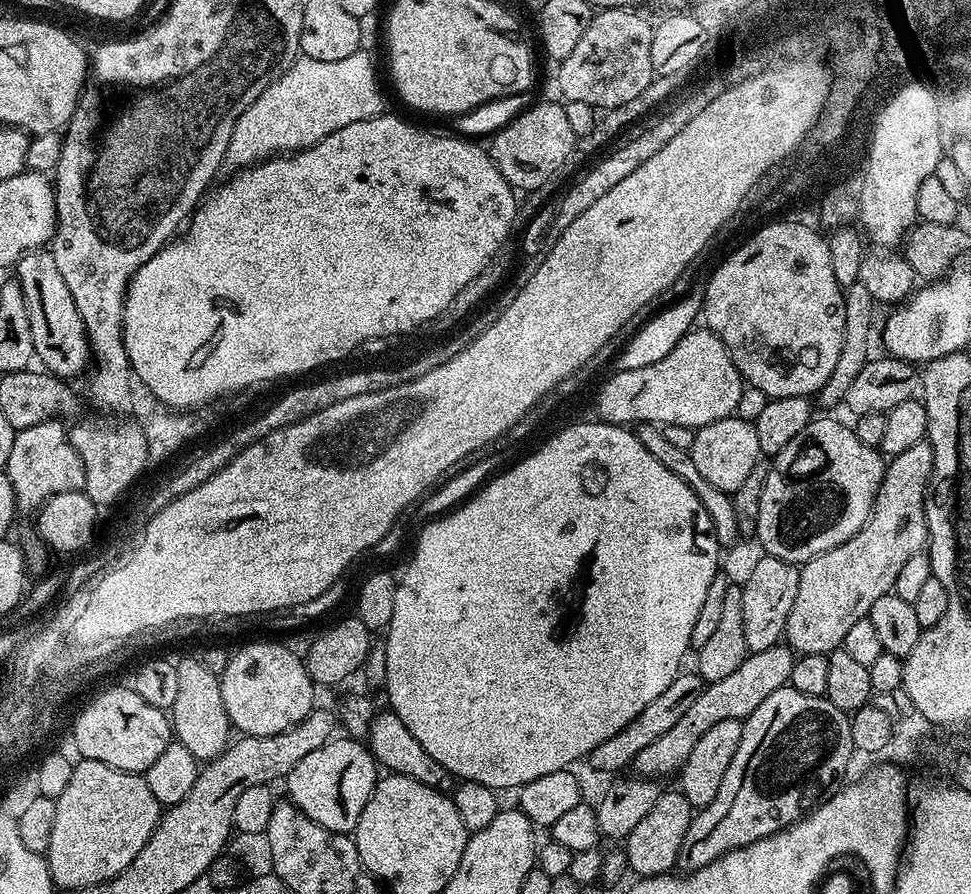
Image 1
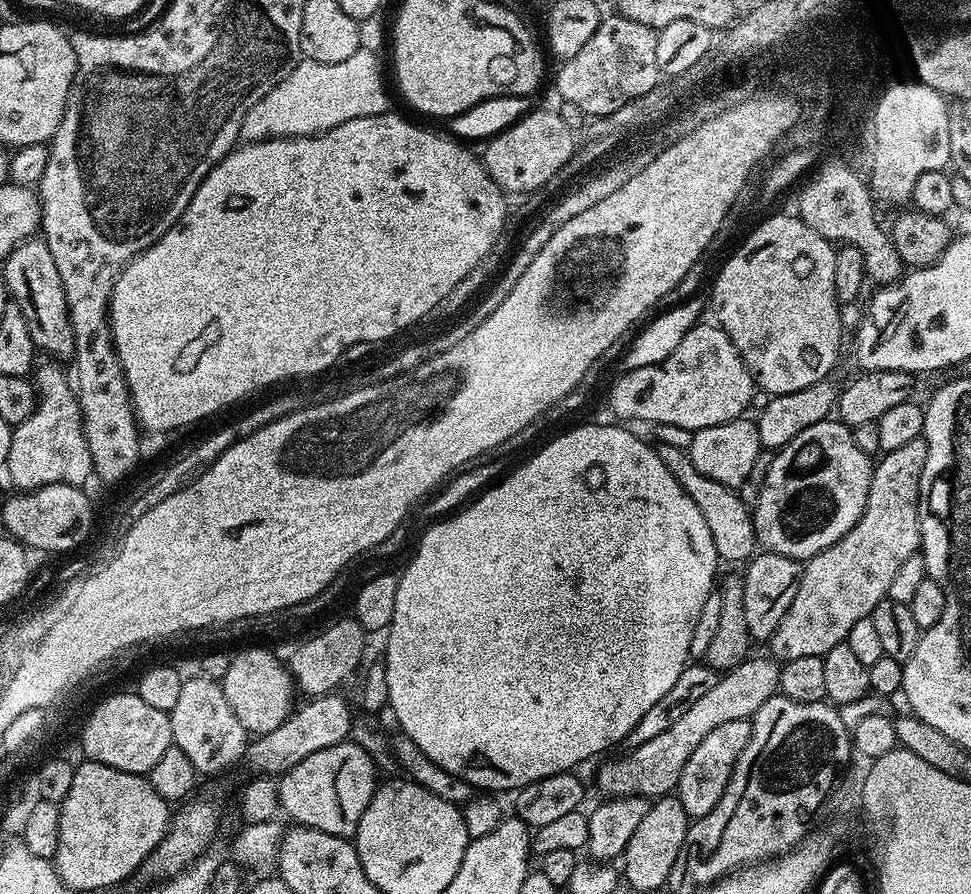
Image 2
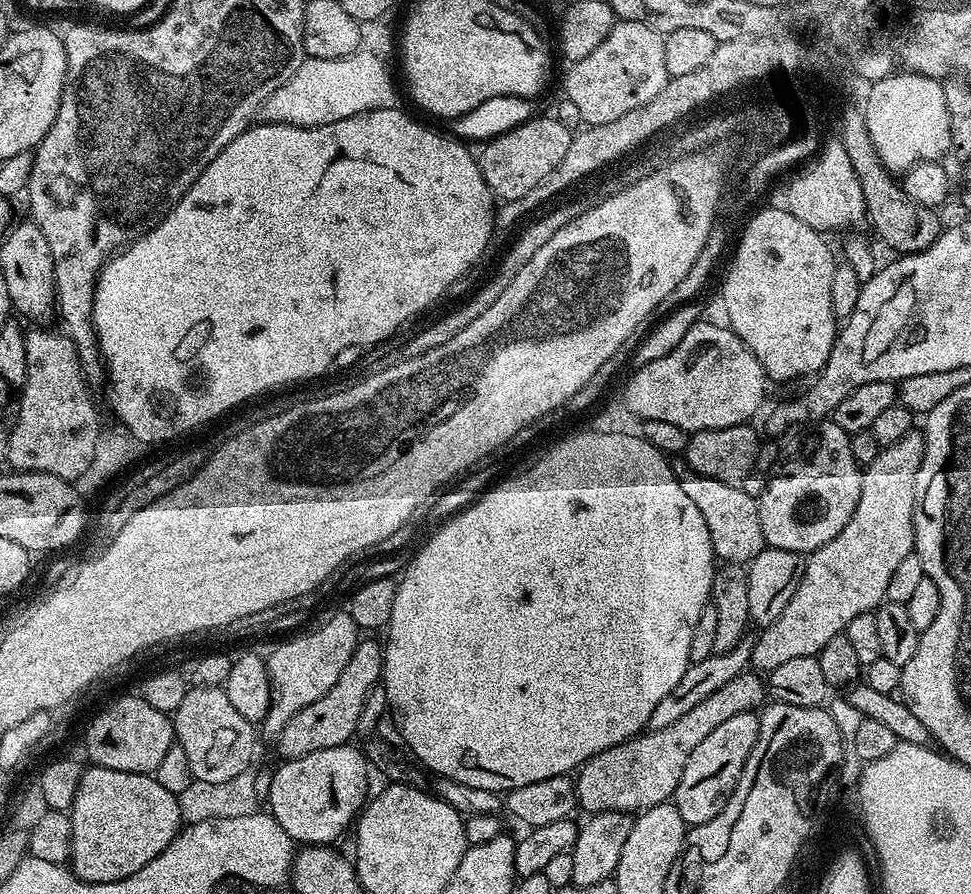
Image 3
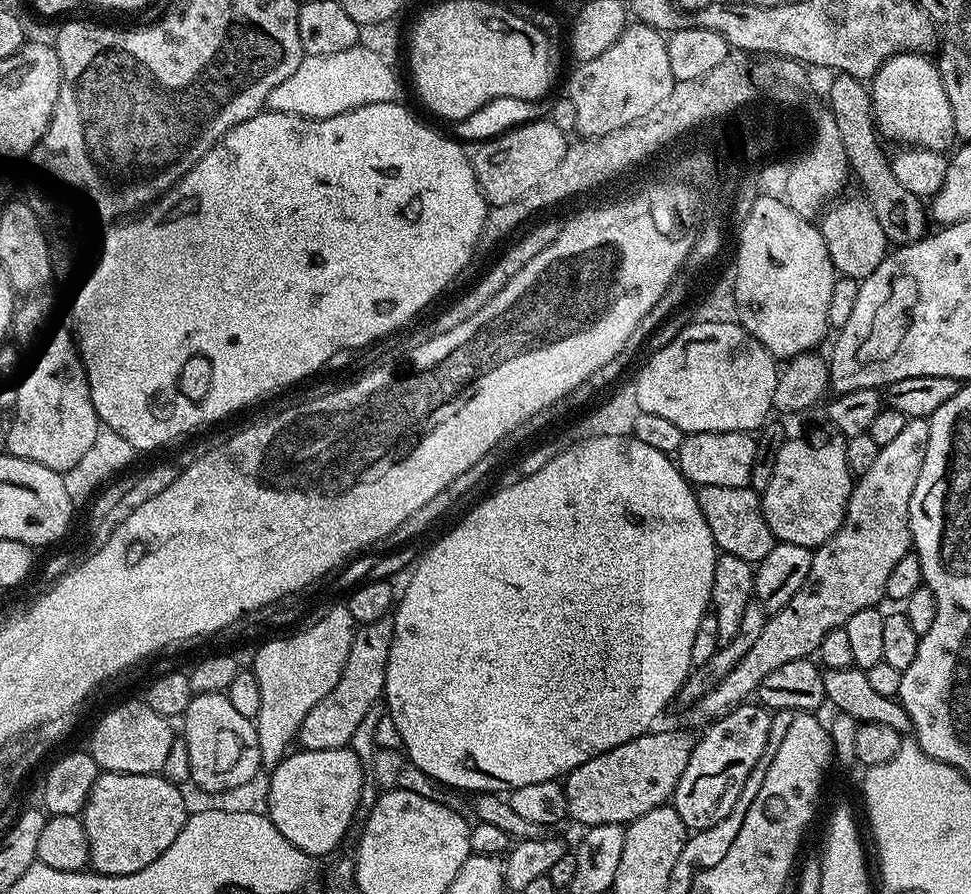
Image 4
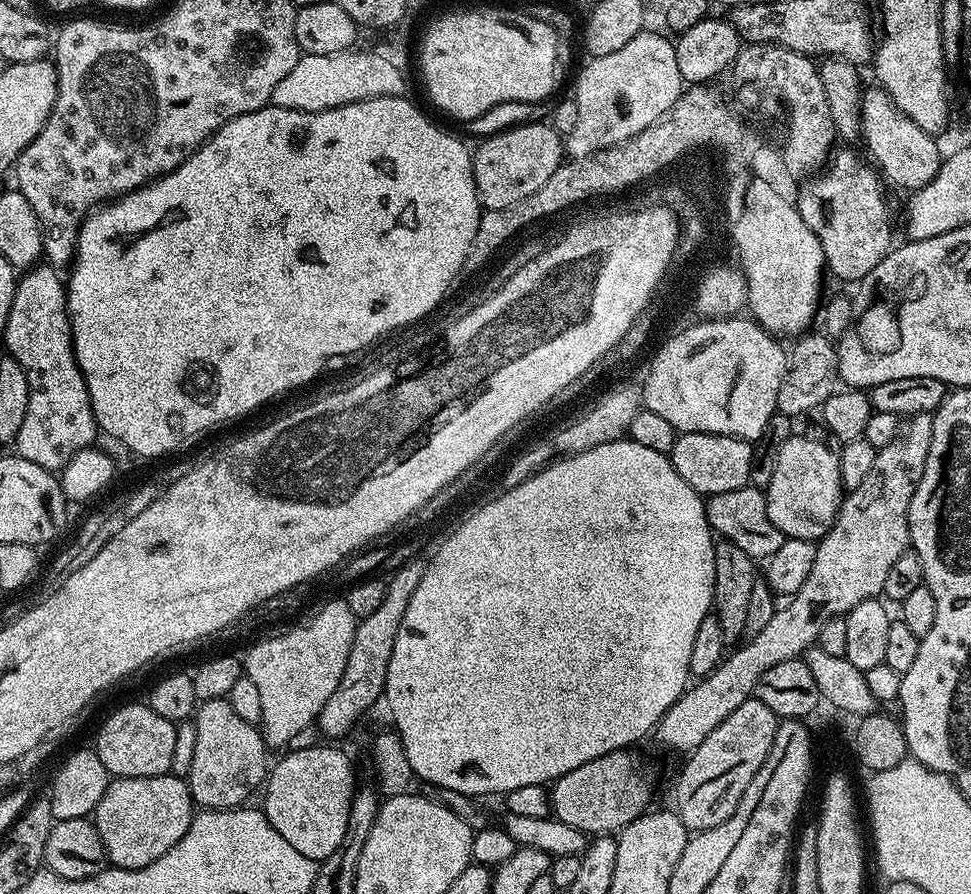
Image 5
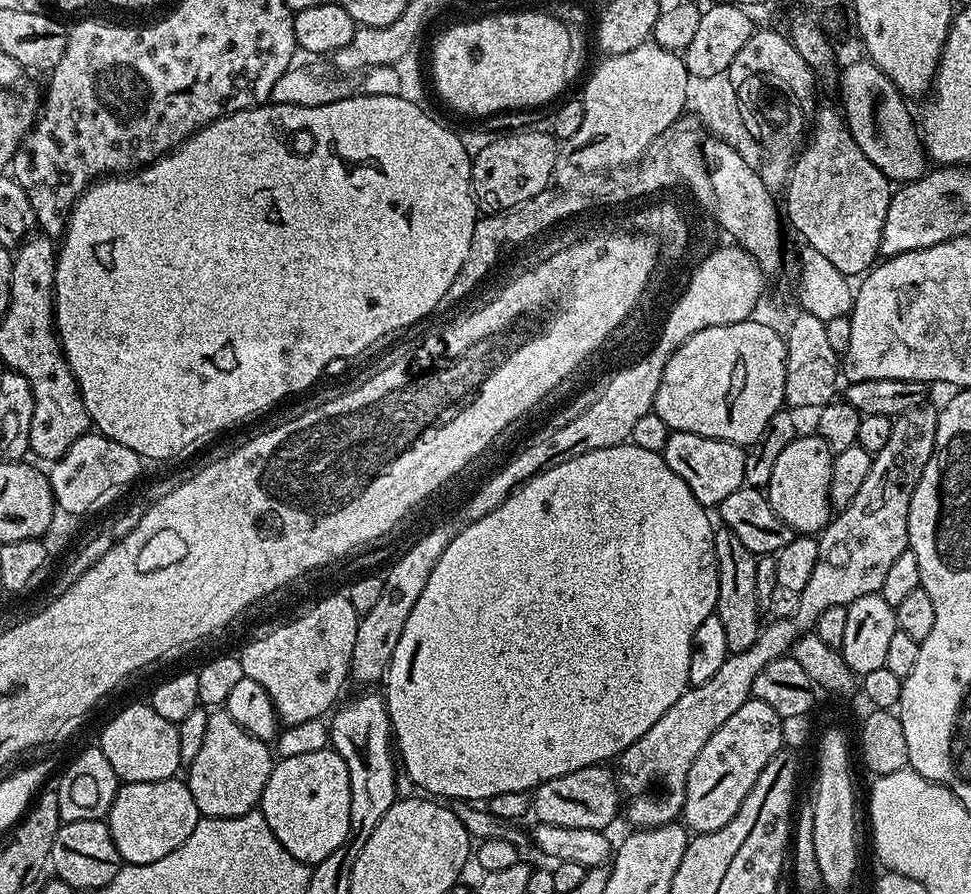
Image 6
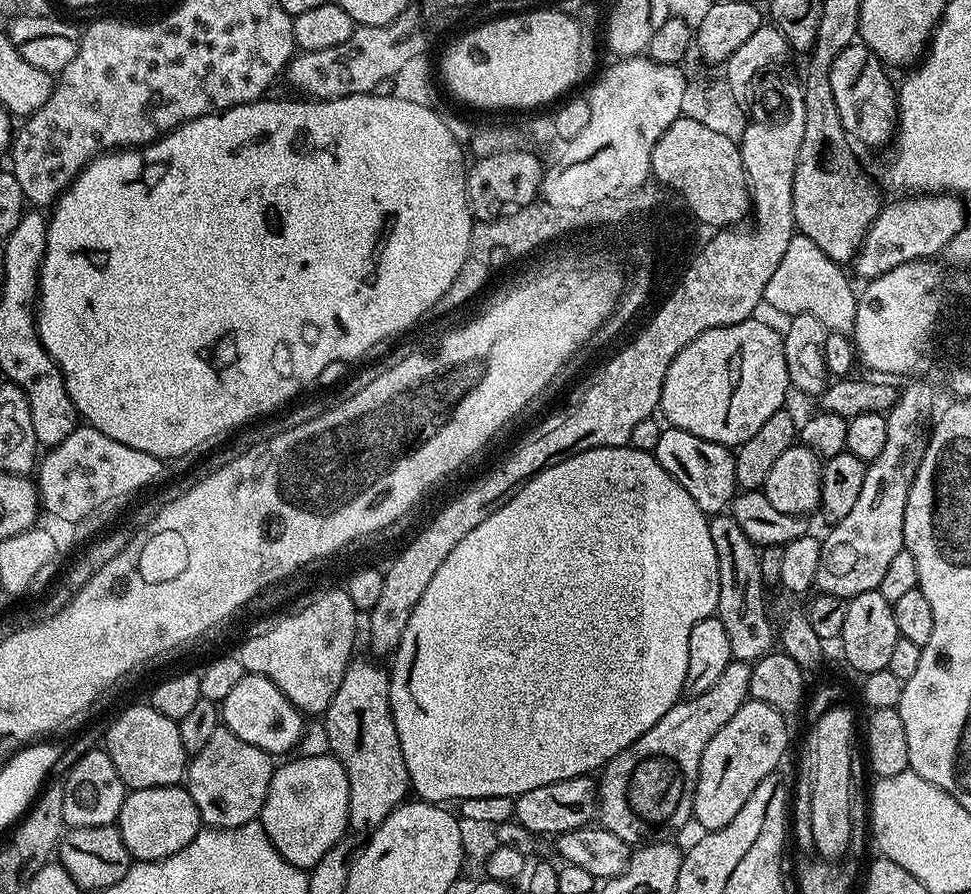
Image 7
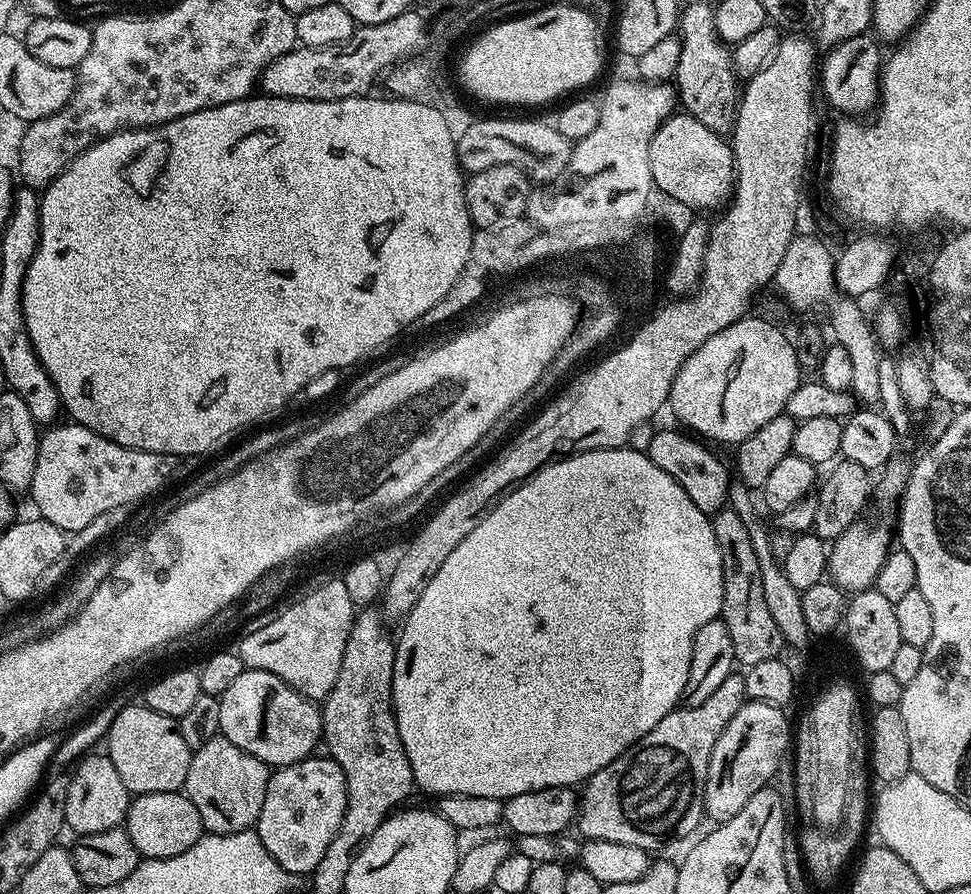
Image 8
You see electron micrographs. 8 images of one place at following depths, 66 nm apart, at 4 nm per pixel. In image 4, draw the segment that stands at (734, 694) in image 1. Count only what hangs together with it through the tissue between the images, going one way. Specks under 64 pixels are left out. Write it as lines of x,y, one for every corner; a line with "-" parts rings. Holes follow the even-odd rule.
656,731
622,742
622,746
614,746
614,750
606,750
606,754
598,754
598,758
590,758
590,762
582,762
569,772
563,781
568,816
588,828
603,824
627,826
642,814
665,807
676,792
697,737
688,732

